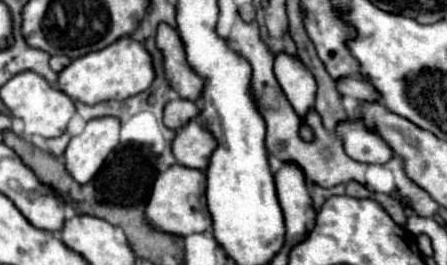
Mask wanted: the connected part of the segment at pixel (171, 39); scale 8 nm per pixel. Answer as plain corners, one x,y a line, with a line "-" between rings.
161,22
157,26
157,38
155,38
157,48
163,54
163,70
169,86
187,100
197,100
201,96
203,88
203,78
199,78
191,68
187,66
183,44
179,40
179,34
175,28
169,24

